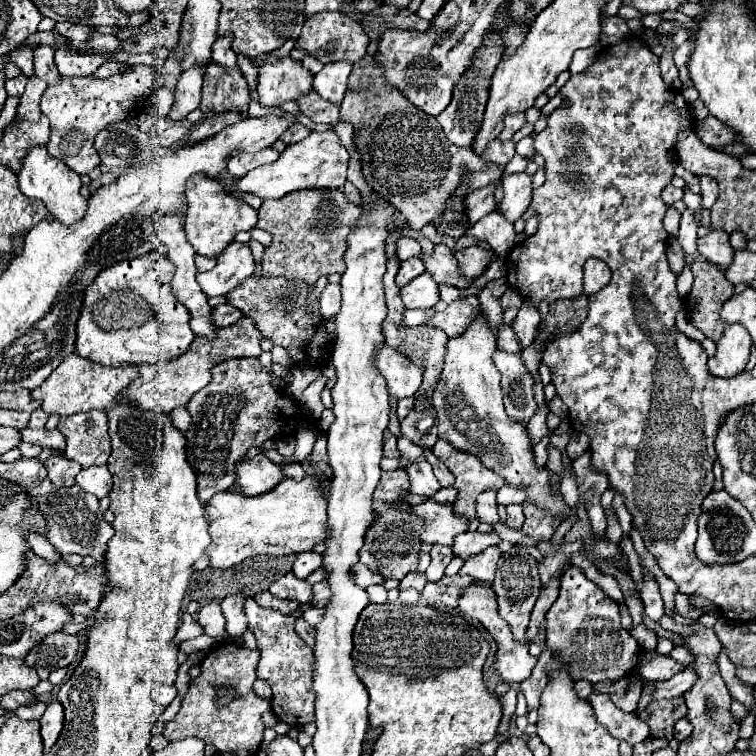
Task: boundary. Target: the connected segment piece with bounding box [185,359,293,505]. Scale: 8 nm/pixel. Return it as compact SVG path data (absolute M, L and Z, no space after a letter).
M227 359L223 363L217 363L211 369L211 375L213 375L211 383L203 387L201 391L197 391L187 405L193 417L193 423L185 435L187 437L187 461L197 475L197 493L203 505L207 505L207 501L215 493L227 491L229 487L235 485L233 465L247 453L249 447L261 445L275 435L285 435L285 413L293 407L293 403L287 401L283 393L277 393L271 387L271 377L257 359Z

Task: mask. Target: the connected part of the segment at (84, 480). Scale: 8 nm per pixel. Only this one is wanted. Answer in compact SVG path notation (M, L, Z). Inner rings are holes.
M107 465L87 467L77 475L77 485L85 493L93 493L97 499L101 499L101 497L109 495L109 491L113 487L113 475L109 473Z

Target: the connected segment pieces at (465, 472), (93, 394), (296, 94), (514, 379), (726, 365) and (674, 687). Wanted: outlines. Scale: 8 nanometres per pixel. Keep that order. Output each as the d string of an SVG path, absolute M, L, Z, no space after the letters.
M439 439L431 451L455 475L457 499L453 503L453 513L457 513L457 517L467 517L469 521L473 521L477 493L483 493L485 489L501 489L505 481L501 481L501 477L497 477L493 469L481 465L479 457L453 449L453 445L449 445L449 441L445 439Z
M71 353L69 357L65 357L65 361L61 361L61 365L51 373L51 377L39 385L37 389L31 391L33 399L41 399L43 405L41 409L45 413L57 413L61 417L79 413L79 411L91 411L91 409L105 409L109 407L117 395L133 381L137 379L139 369L133 365L119 365L119 367L111 367L111 365L97 365L89 359L77 357L77 353Z
M263 57L261 63L257 93L263 107L279 107L285 101L297 101L313 91L313 75L305 71L299 61L285 57L279 63L269 63L267 57Z
M497 351L493 355L493 361L497 369L501 371L501 389L503 389L503 402L507 415L513 421L521 421L521 425L527 425L533 413L537 411L537 403L533 399L533 377L525 369L525 363L515 353Z
M729 325L723 337L717 341L715 357L709 357L707 367L715 377L733 377L745 371L749 363L753 339L741 325Z
M685 667L681 673L671 677L669 681L655 681L655 693L653 699L675 699L681 697L685 691L689 691L697 681L697 671Z

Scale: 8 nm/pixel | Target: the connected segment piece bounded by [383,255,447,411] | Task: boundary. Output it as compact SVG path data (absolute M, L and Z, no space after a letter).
M397 255L387 263L387 271L383 276L383 285L385 290L385 299L387 299L387 317L383 321L383 333L385 333L385 343L389 347L393 347L395 351L403 353L405 357L409 357L413 363L421 363L421 367L425 367L425 375L423 375L423 383L419 387L419 391L415 393L415 405L413 405L413 411L423 411L429 405L425 393L437 385L439 381L439 373L443 369L443 355L445 355L445 343L447 343L447 335L441 331L441 329L435 329L435 327L429 327L429 325L419 325L419 327L405 327L399 319L399 310L405 310L401 299L399 299L399 287L395 283L395 273L397 273L397 267L399 267L399 259Z

